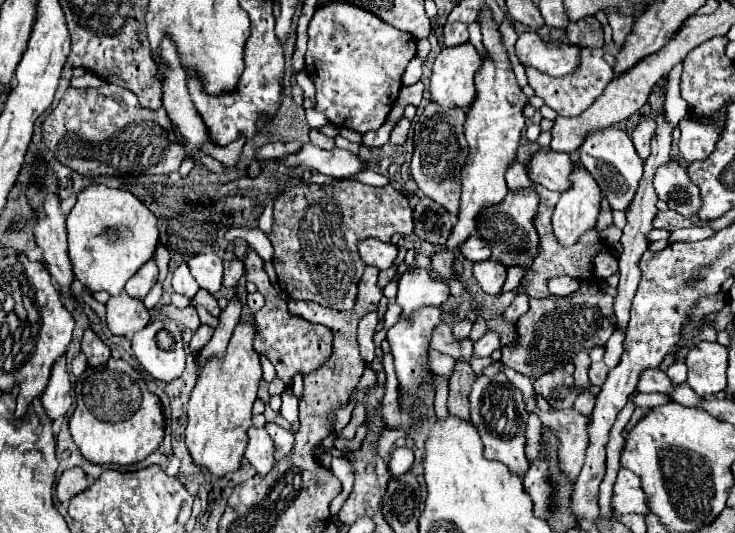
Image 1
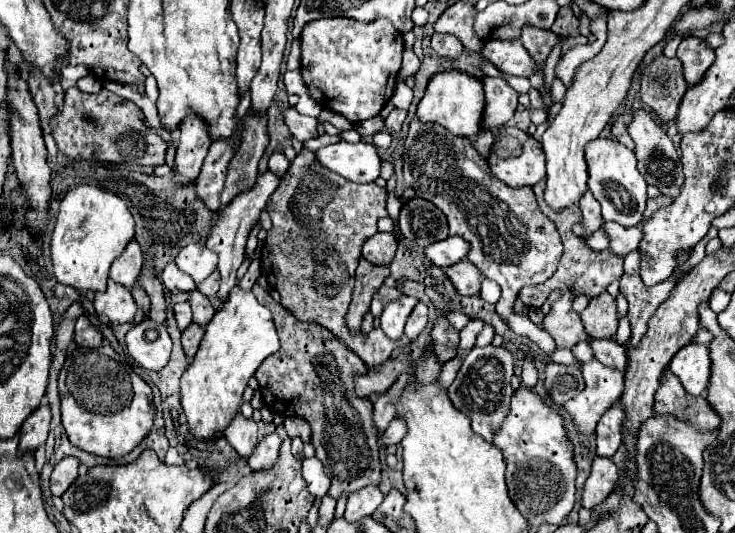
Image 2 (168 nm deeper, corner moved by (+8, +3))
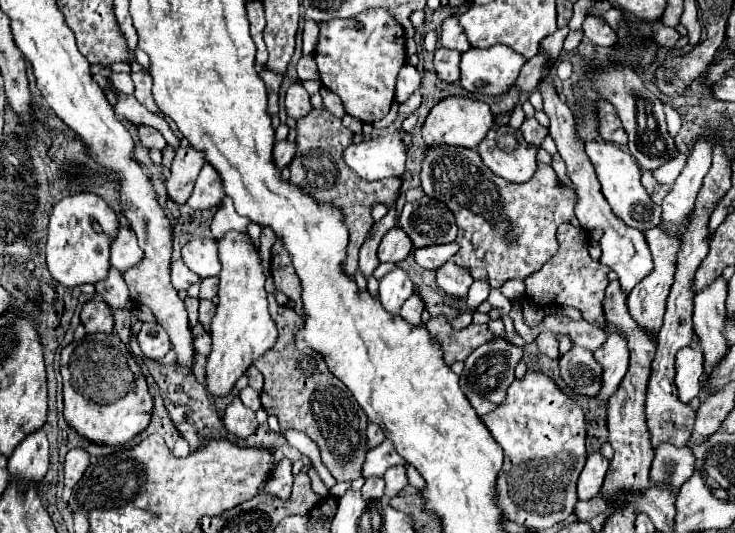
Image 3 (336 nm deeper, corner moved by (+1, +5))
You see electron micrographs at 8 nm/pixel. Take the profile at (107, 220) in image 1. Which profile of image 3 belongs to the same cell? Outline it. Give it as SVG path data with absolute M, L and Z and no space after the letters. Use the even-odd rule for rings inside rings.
M76 193L72 197L60 199L48 223L48 239L46 239L46 263L50 275L66 285L78 287L84 283L102 281L110 269L110 239L118 229L118 217L114 211L94 193Z

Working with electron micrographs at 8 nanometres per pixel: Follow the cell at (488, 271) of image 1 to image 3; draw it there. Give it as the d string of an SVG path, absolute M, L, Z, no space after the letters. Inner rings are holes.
M448 261L446 265L442 265L436 271L436 285L446 293L446 295L454 295L454 297L466 297L470 285L472 285L472 277L468 273L468 269L456 265L454 261Z

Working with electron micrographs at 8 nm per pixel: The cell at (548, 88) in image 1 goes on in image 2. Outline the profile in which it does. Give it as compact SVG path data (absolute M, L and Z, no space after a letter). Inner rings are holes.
M595 41L595 43L575 45L575 47L567 49L567 51L561 55L561 59L559 59L557 67L555 67L555 77L561 79L565 87L571 87L571 79L575 77L575 71L579 69L579 65L583 65L583 63L589 61L589 59L593 59L593 57L601 51L603 45L605 45L605 43Z

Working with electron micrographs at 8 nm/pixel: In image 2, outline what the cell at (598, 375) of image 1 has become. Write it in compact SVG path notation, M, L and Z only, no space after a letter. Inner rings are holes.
M557 349L555 353L553 353L553 357L551 357L551 361L555 361L555 363L561 363L561 365L571 365L571 363L575 363L575 367L579 367L579 369L583 369L583 363L569 351L569 349Z

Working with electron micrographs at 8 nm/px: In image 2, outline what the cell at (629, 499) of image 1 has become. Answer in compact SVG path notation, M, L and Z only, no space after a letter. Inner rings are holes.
M595 457L591 475L585 481L585 489L583 489L583 501L581 501L583 507L593 509L595 505L603 503L613 493L617 477L619 477L619 469L611 459Z

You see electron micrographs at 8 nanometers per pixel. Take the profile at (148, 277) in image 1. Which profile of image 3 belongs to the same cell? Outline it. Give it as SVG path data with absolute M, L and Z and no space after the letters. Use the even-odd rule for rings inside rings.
M118 227L118 233L110 245L110 263L118 271L126 271L138 261L142 261L142 249L138 247L138 241L134 237L134 231L130 227Z

